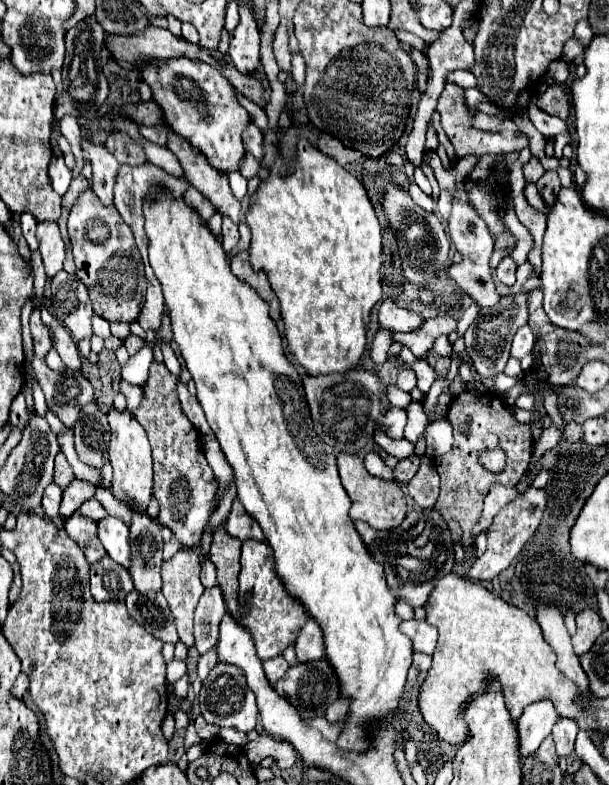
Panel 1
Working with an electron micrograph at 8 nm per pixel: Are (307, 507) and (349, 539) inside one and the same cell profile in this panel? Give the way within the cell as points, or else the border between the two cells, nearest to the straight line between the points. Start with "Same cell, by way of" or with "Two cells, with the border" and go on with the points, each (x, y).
Same cell, by way of (329, 538)

